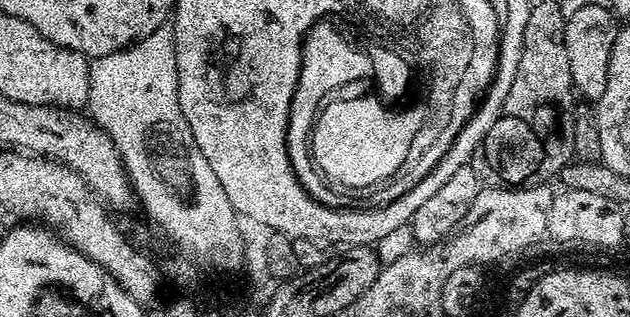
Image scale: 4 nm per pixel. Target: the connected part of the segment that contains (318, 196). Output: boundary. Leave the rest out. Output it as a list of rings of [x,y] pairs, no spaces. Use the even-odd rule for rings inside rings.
[[[326,20],[315,22],[306,33],[306,38],[302,42],[302,67],[298,73],[298,87],[294,90],[294,101],[290,103],[290,120],[288,123],[288,149],[293,173],[298,175],[299,182],[315,202],[321,202],[323,206],[331,208],[347,207],[349,198],[345,195],[337,195],[336,188],[325,187],[322,186],[322,182],[318,182],[318,177],[315,177],[313,172],[314,164],[306,127],[310,122],[311,113],[316,105],[320,104],[320,99],[327,92],[333,89],[338,90],[341,86],[342,42],[344,39],[344,34],[336,36],[336,32],[332,32],[332,24]],[[316,42],[324,42],[324,44],[316,46]],[[332,60],[338,60],[338,62],[332,62]]]

